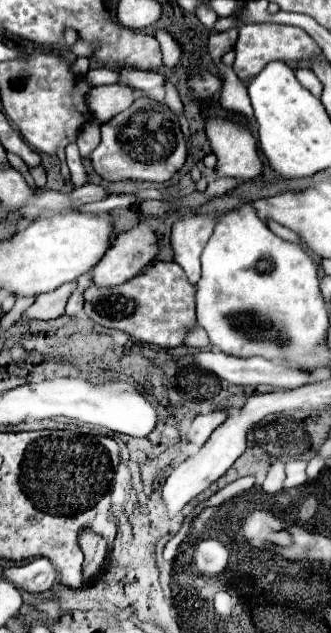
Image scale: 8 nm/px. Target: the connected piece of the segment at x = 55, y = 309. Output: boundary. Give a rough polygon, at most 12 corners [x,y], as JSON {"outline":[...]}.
{"outline":[[75,281],[39,295],[25,317],[47,321],[65,315]]}

